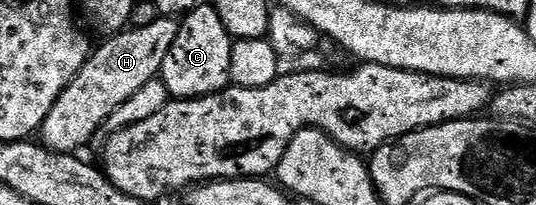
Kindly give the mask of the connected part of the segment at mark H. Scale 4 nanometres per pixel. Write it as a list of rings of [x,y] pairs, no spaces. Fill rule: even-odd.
[[[161,17],[150,27],[125,28],[111,34],[109,41],[97,44],[92,56],[78,71],[78,75],[68,84],[66,91],[54,103],[50,115],[46,115],[43,125],[38,130],[39,140],[44,148],[54,153],[75,154],[93,136],[99,134],[100,128],[130,99],[130,95],[142,91],[146,83],[157,80],[162,63],[166,63],[166,55],[174,39],[178,36],[180,21],[174,17]],[[41,137],[41,138],[40,138]]]

